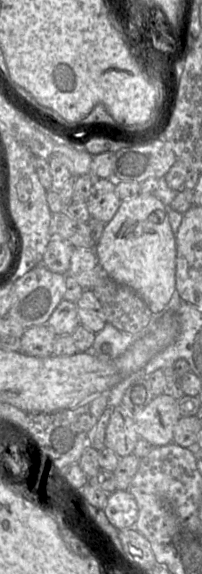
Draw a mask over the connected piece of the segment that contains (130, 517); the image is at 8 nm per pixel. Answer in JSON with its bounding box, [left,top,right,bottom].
[104,490,138,530]

